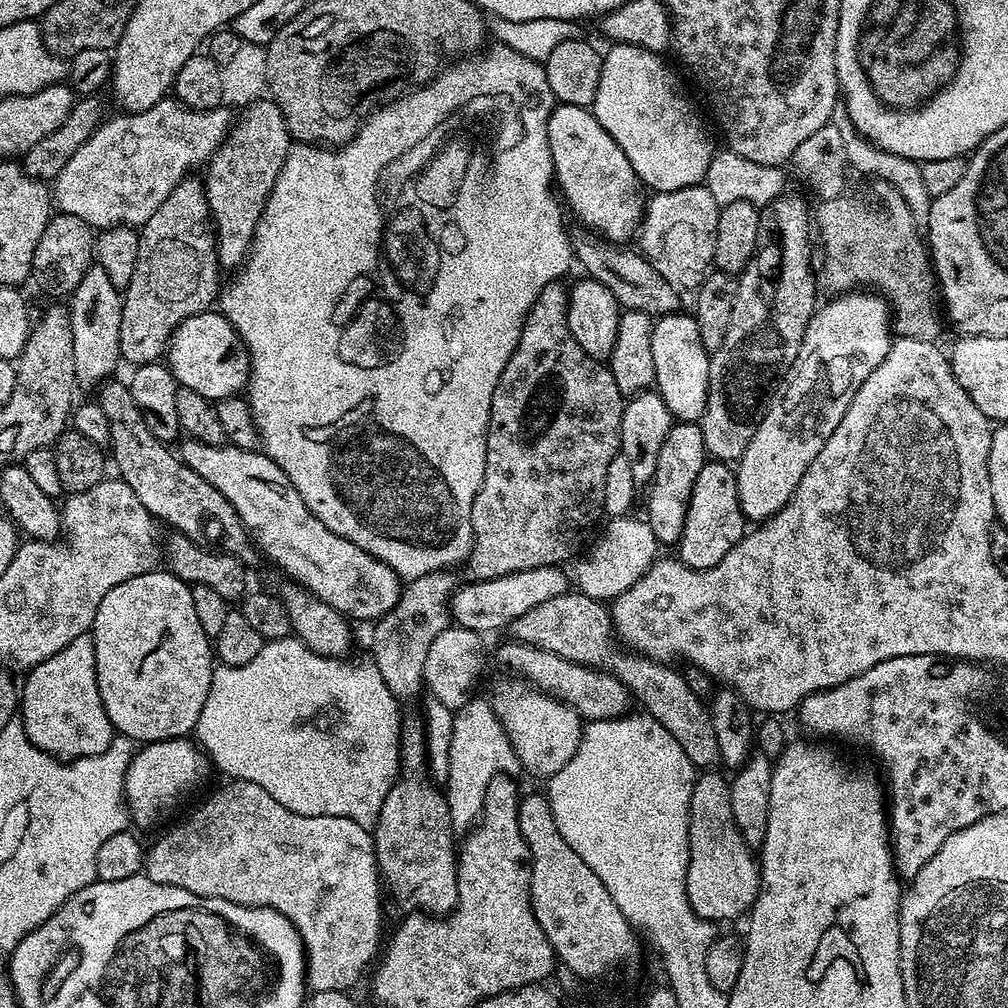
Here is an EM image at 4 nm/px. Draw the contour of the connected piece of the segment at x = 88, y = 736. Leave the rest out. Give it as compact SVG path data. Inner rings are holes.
M91 635L74 638L70 646L58 650L58 654L46 658L25 676L28 677L24 684L22 680L22 691L18 696L18 719L24 725L26 738L30 738L38 750L67 762L83 756L97 756L108 749L114 738L114 729L106 714L106 706L102 706L102 694L98 690L96 655Z

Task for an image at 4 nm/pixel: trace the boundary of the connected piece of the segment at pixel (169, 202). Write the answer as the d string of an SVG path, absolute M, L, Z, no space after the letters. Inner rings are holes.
M185 178L178 182L178 186L174 186L174 190L170 190L170 194L166 194L166 202L162 202L162 206L158 206L158 210L154 210L154 214L150 214L150 218L139 229L140 241L138 242L138 258L134 262L134 278L130 278L128 287L122 292L122 330L120 331L120 359L125 365L137 366L141 364L154 363L159 361L161 357L167 353L168 343L172 341L172 332L179 324L186 322L186 318L190 318L199 312L207 312L217 303L218 293L222 288L222 269L220 259L216 253L216 230L212 227L212 211L208 205L206 190L204 189L203 179Z

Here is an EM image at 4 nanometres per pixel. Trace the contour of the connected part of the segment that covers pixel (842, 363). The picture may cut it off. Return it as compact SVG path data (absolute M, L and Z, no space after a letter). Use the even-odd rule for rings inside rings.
M857 290L836 294L829 304L821 303L806 326L806 334L802 338L802 346L798 346L796 361L788 367L780 377L779 384L767 397L762 408L760 424L754 430L754 438L750 438L750 446L740 455L735 465L736 485L738 486L738 502L745 521L763 522L786 502L798 490L798 482L802 482L802 474L818 458L818 450L826 446L830 434L842 422L854 394L858 394L858 386L878 370L882 358L886 358L892 349L894 333L890 323L888 301L871 290Z

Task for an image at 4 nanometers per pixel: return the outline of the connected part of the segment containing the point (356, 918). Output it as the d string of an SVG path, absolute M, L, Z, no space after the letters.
M232 780L201 808L194 809L181 824L158 837L152 848L150 844L143 871L154 882L178 886L190 890L190 894L226 898L226 902L251 908L278 910L295 926L304 943L306 984L312 992L352 990L360 975L367 973L377 959L382 877L376 867L376 842L369 829L358 826L350 818L294 814L282 802L274 802L262 786Z

